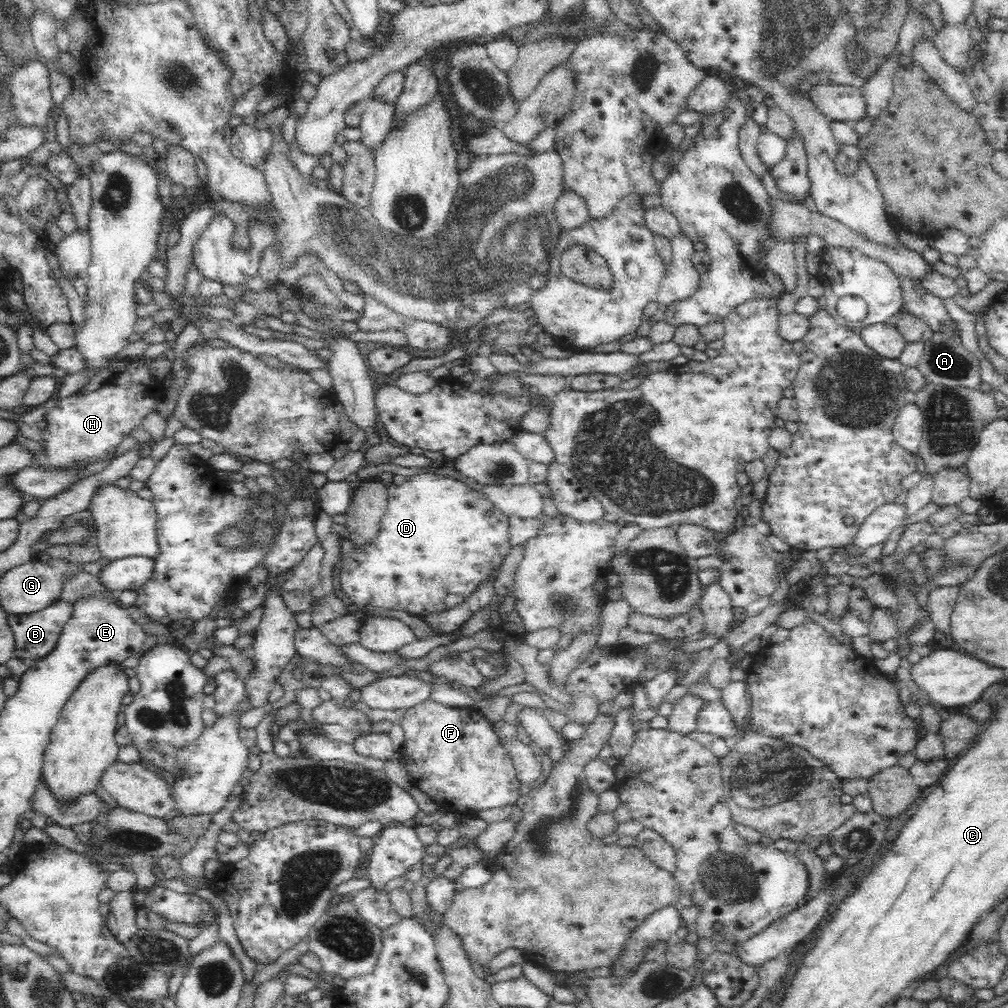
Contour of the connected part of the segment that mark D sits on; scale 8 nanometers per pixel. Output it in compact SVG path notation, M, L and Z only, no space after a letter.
M422 472L407 477L401 485L386 484L388 508L381 518L376 538L366 544L356 544L342 538L342 566L338 586L342 594L359 607L371 605L381 609L402 610L410 614L440 612L452 608L484 582L494 564L504 561L510 552L508 543L508 515L492 504L481 492L471 489L456 478Z

